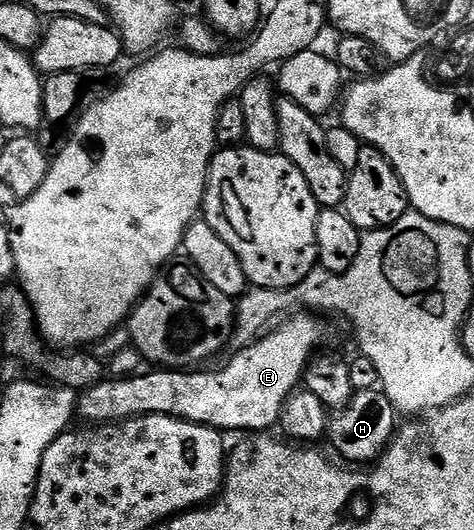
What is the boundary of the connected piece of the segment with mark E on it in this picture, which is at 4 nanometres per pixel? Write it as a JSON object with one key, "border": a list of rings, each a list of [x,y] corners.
{"border":[[[300,314],[283,319],[288,321],[280,320],[266,335],[240,348],[239,354],[223,370],[195,373],[199,371],[160,368],[151,371],[155,373],[140,372],[122,379],[111,379],[115,381],[104,379],[93,388],[82,390],[77,401],[78,416],[83,416],[87,423],[114,423],[131,417],[147,417],[151,413],[165,413],[168,417],[180,417],[183,421],[208,425],[220,431],[270,430],[267,428],[278,422],[287,397],[302,382],[308,361],[316,356],[319,337],[327,333],[326,327],[319,325],[318,316]]]}

